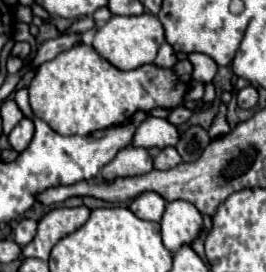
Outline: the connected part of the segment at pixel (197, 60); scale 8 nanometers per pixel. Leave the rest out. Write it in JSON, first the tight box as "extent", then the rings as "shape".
{"extent":[188,52,218,82],"shape":[[[192,52],[188,54],[190,64],[194,66],[194,78],[200,82],[212,82],[212,78],[218,72],[218,66],[214,64],[214,60],[210,60],[210,56],[200,54],[200,52]]]}

